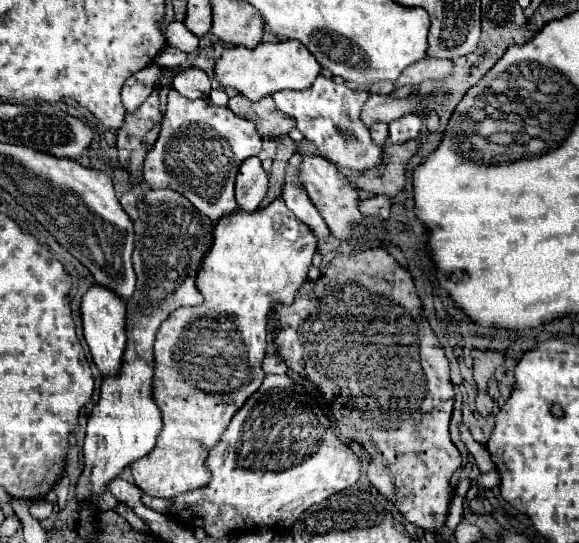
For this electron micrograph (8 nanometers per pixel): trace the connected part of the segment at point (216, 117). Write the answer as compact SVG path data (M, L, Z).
M169 90L167 98L167 112L163 114L161 132L155 140L153 148L147 150L145 162L143 162L143 180L149 188L171 188L179 194L183 194L199 212L207 214L213 222L221 220L221 216L229 216L237 210L235 204L235 174L239 170L239 164L245 158L257 156L261 152L261 136L255 130L255 124L233 114L229 108L221 108L211 104L207 98L201 100L189 100L181 96L177 90Z

